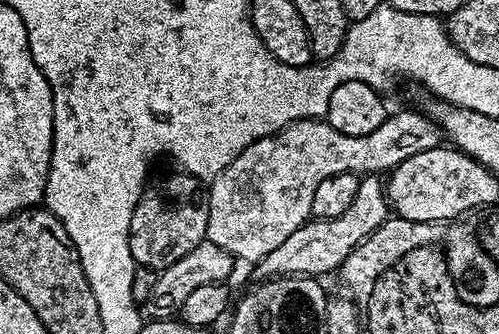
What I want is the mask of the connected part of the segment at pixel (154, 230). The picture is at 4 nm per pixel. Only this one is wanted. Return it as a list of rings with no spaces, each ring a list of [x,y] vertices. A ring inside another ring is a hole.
[[[175,173],[169,178],[160,178],[156,183],[153,181],[145,185],[142,196],[134,208],[134,216],[130,216],[130,232],[128,233],[130,252],[136,265],[145,266],[147,270],[159,272],[170,268],[170,264],[182,260],[186,252],[198,248],[198,244],[208,237],[208,195],[201,179],[195,178],[193,174]]]

